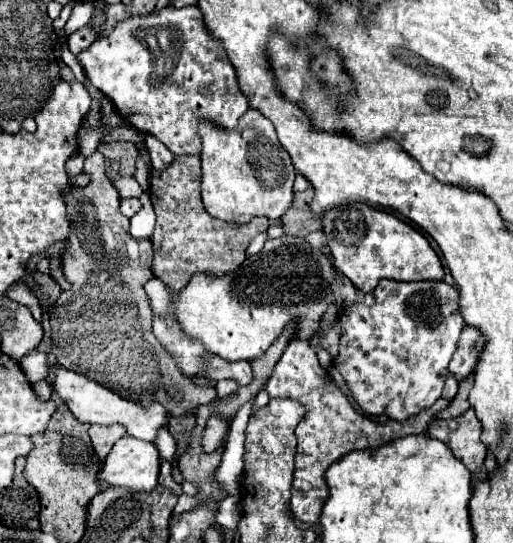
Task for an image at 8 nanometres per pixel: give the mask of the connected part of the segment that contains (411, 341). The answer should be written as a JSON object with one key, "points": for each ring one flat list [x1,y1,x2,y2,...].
{"points":[[382,279,378,289,364,293,360,301,344,311,344,325,340,319,318,333,320,347,328,351,334,367,344,377,352,397,368,415,386,415,396,421,406,421,416,413,432,407,444,389,448,377,448,363,458,349,458,337,464,329,460,315,460,293,444,281,402,283]]}

